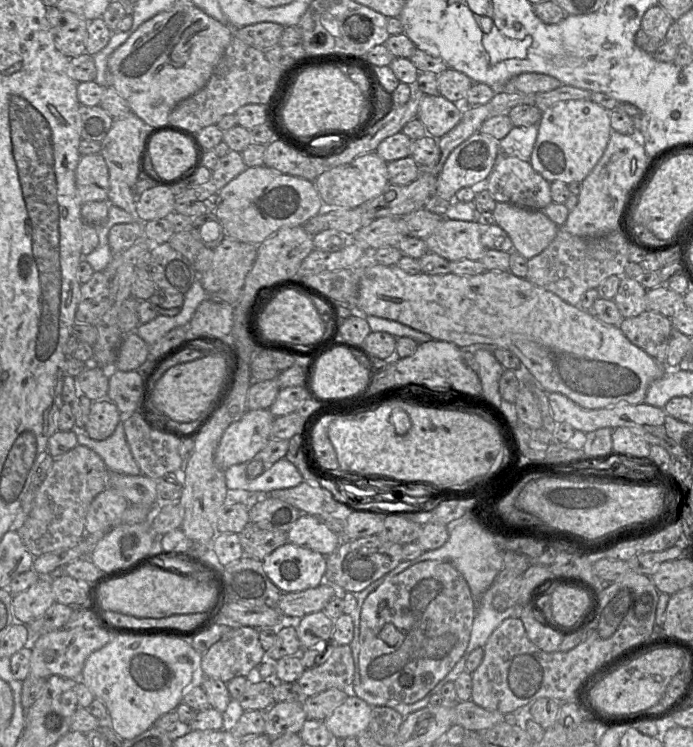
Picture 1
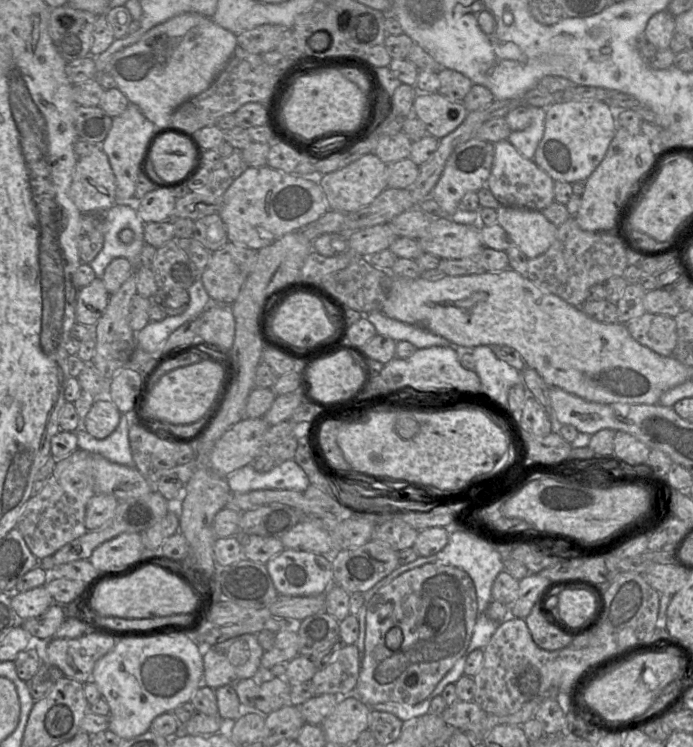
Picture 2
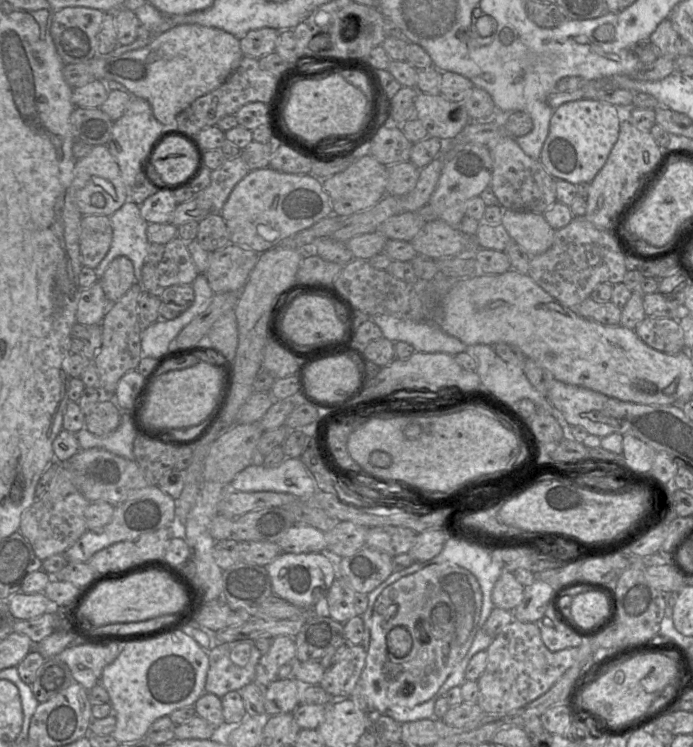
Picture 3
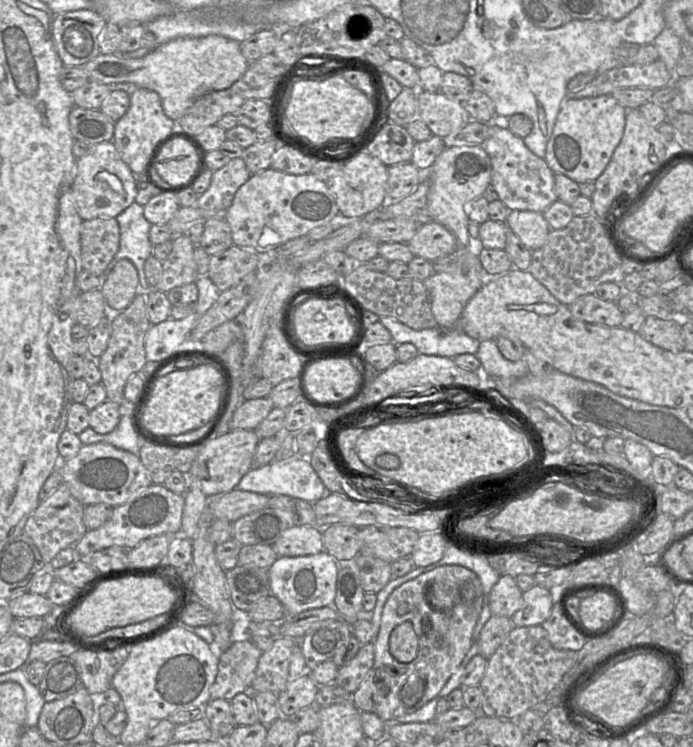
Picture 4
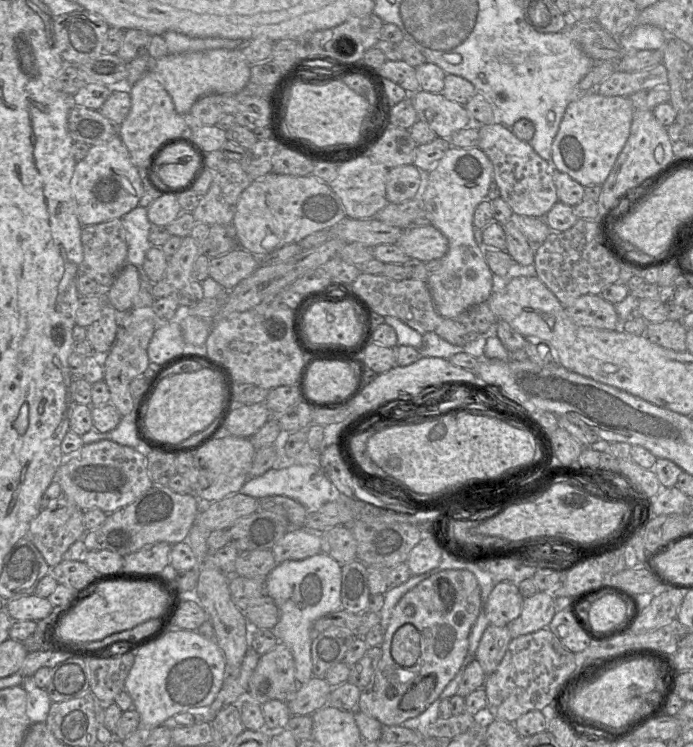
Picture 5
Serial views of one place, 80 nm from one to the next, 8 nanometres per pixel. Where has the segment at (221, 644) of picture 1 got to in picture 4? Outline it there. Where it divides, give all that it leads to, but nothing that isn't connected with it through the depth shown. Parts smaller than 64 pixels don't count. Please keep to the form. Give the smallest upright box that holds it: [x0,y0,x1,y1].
[209,639,261,701]

